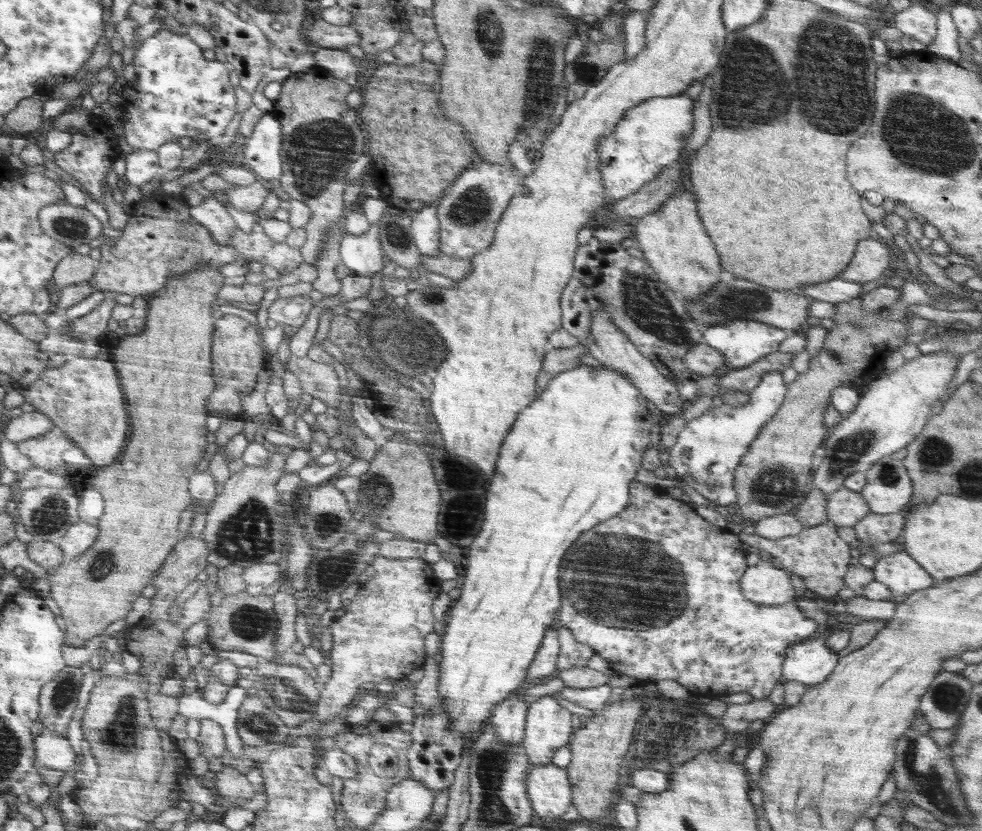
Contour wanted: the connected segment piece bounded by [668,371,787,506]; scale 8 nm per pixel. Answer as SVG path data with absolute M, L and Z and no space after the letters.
M770 371L761 378L756 388L749 392L749 401L744 406L713 406L700 417L688 421L678 435L676 443L670 448L668 461L669 466L675 470L675 476L712 504L727 506L736 503L734 472L760 429L784 402L786 393L787 385L784 383L782 372Z

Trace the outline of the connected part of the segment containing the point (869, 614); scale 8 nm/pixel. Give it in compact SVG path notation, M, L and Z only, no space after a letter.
M859 592L852 597L844 601L846 611L860 620L883 620L888 622L890 618L894 616L896 610L896 600L870 600L865 596L862 596Z

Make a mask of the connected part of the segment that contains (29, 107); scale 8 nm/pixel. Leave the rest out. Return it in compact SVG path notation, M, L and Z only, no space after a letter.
M32 95L20 102L14 111L4 115L5 123L14 130L13 135L32 136L37 130L45 131L42 106L50 98L50 95Z

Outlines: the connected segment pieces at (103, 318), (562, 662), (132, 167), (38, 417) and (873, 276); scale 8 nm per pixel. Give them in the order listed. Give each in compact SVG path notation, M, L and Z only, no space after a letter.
M105 292L105 298L90 314L81 316L75 322L70 321L69 336L76 339L98 338L108 330L108 321L111 318L111 310L116 306L116 292Z
M558 626L558 643L560 645L559 657L556 665L558 674L572 668L588 666L590 657L595 654L591 646L578 642L569 628Z
M129 148L126 156L126 174L130 185L141 186L150 182L155 176L160 175L162 168L159 165L157 154L154 150L143 148Z
M23 412L20 416L10 420L8 426L4 429L2 439L17 443L46 434L53 427L51 417L48 417L46 413Z
M872 237L861 240L854 257L838 277L850 282L870 282L880 278L890 267L890 260L896 251Z

